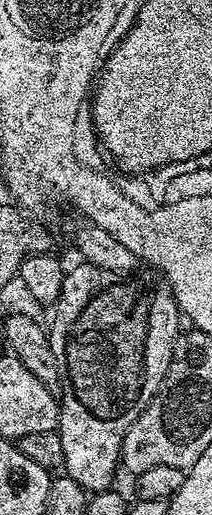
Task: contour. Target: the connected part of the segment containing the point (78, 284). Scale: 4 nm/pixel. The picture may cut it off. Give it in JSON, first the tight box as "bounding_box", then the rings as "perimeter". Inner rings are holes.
{"bounding_box":[47,264,183,494],"perimeter":[[[94,264],[78,265],[65,273],[63,290],[52,309],[53,325],[49,324],[47,331],[62,378],[59,431],[63,438],[63,468],[86,493],[92,494],[106,491],[117,468],[119,472],[125,431],[147,410],[164,384],[173,357],[173,343],[183,328],[183,317],[173,289],[164,278],[152,280],[142,274],[126,278],[120,272],[99,270]]]}

